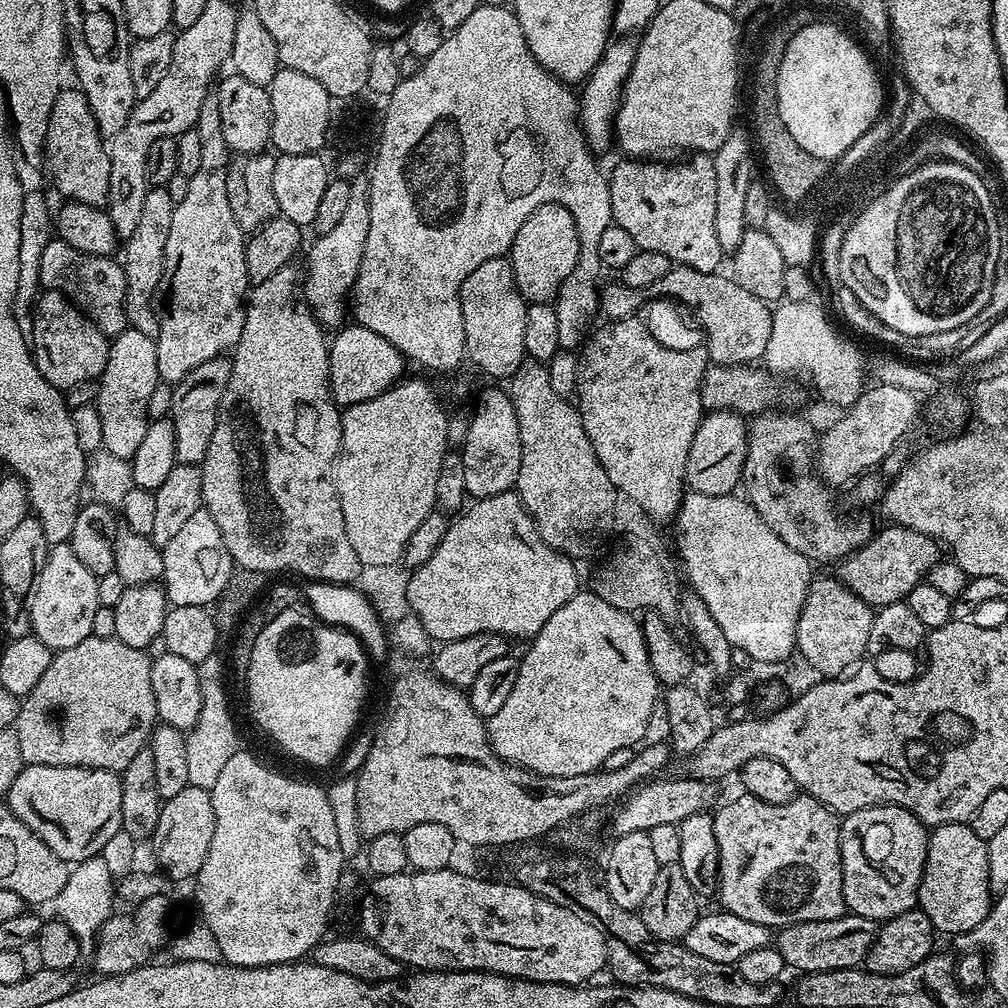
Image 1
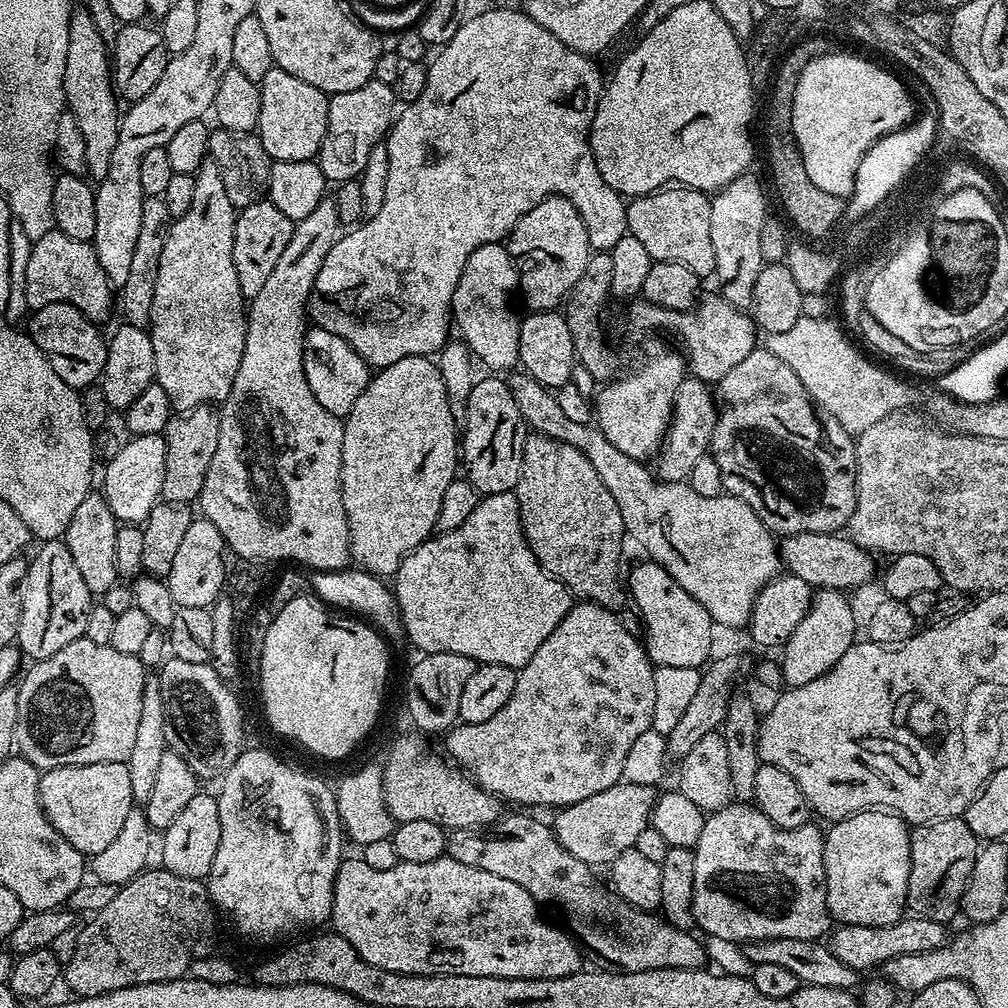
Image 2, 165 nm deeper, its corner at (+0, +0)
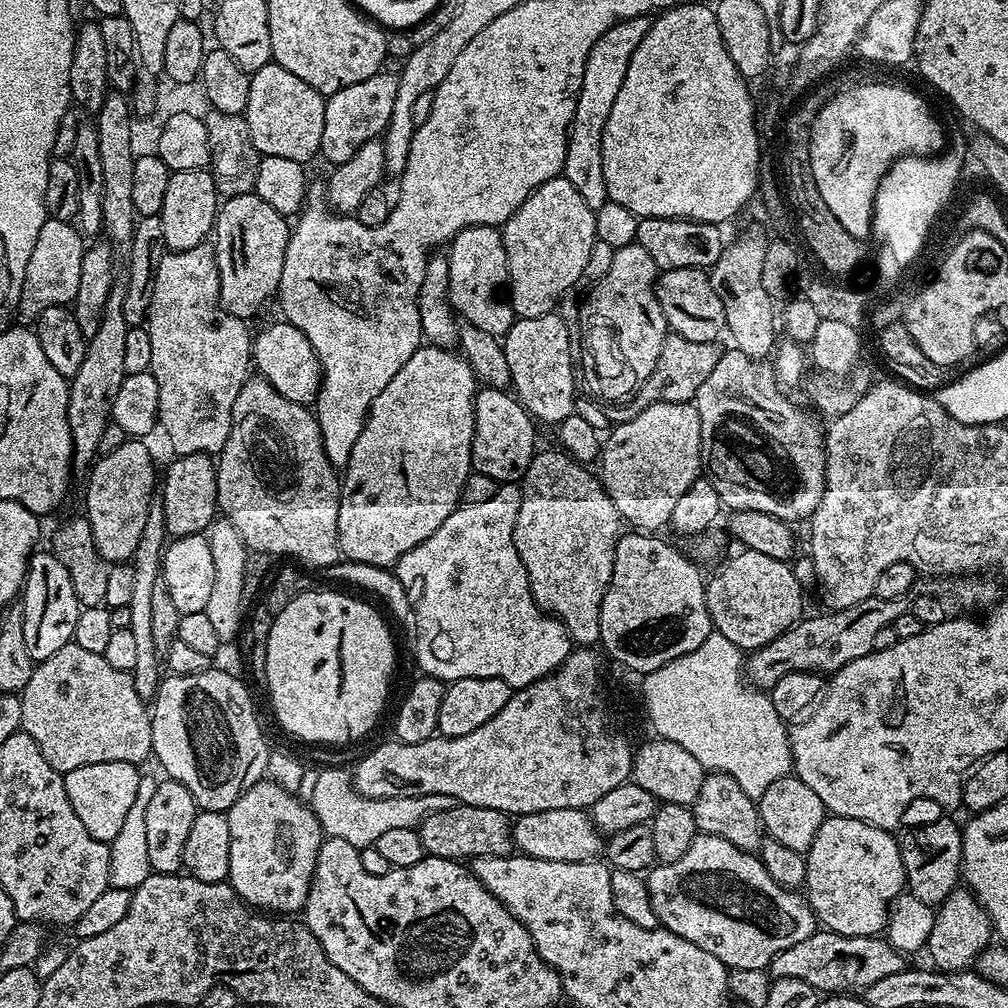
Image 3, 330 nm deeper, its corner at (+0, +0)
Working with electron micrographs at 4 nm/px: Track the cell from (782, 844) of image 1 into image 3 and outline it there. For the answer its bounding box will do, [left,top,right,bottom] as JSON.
[646,835,818,970]

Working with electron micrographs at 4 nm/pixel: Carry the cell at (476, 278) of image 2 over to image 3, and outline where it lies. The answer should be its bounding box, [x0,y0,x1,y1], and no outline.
[446,226,514,338]

